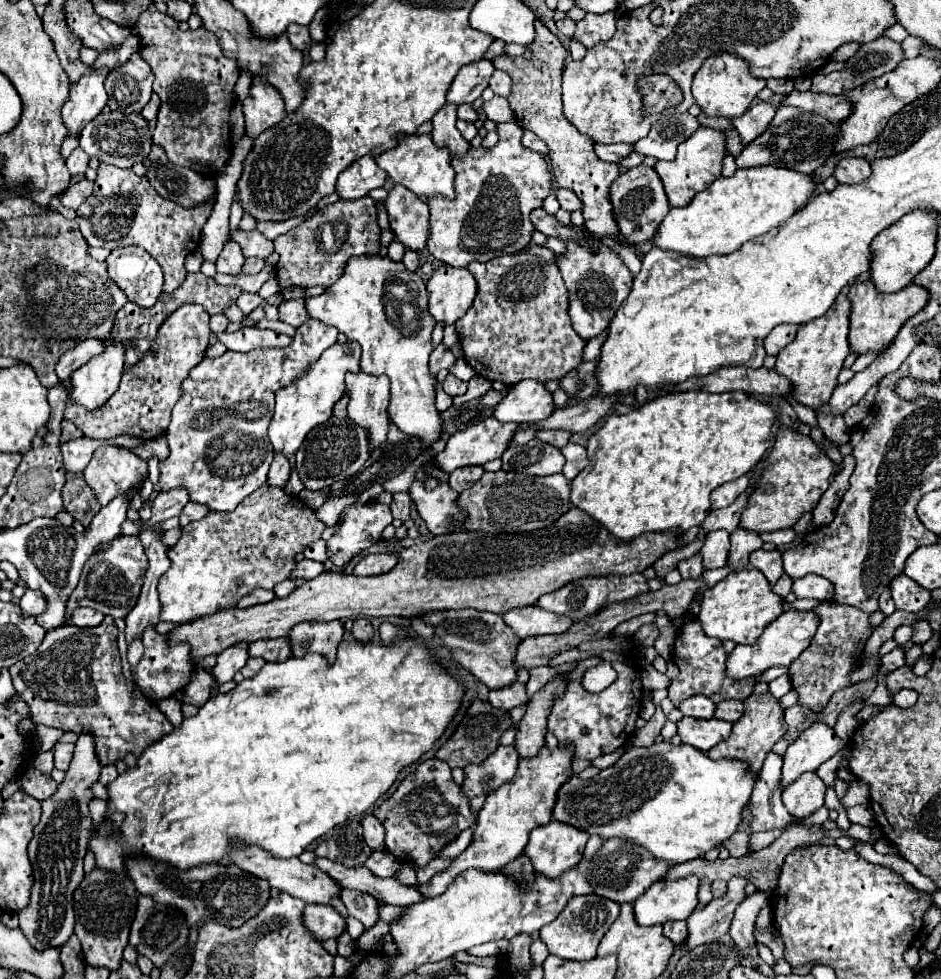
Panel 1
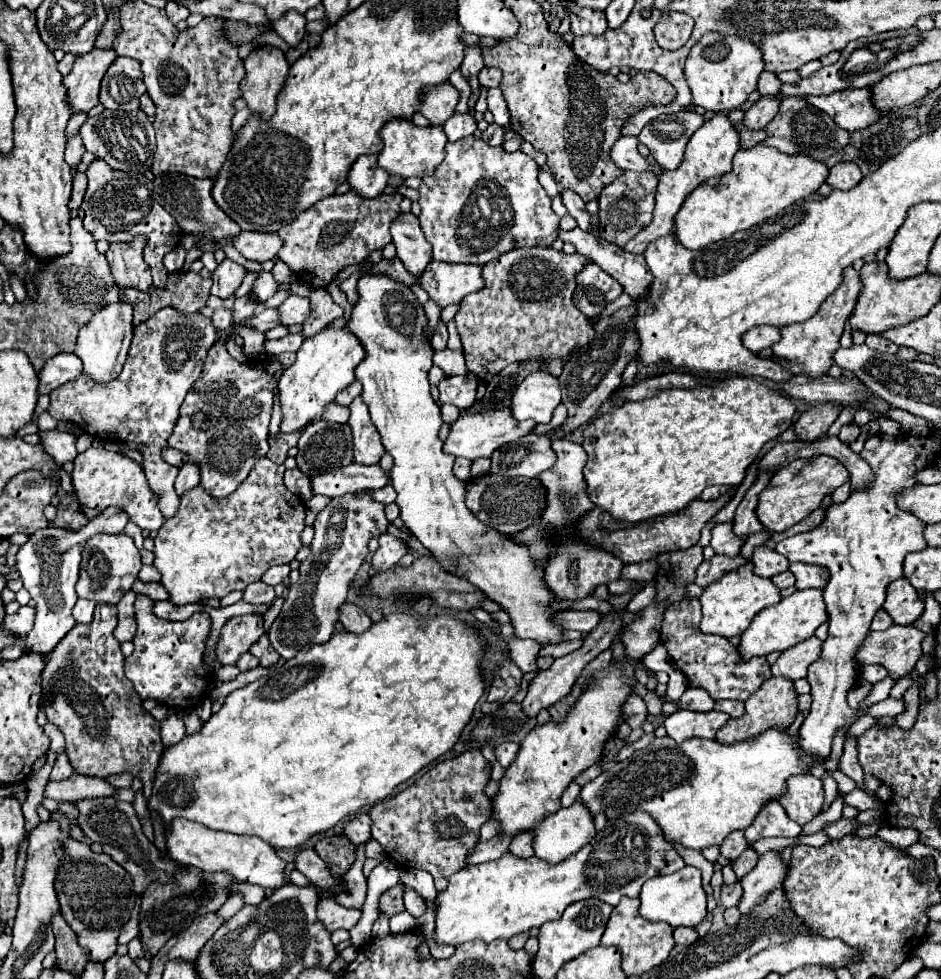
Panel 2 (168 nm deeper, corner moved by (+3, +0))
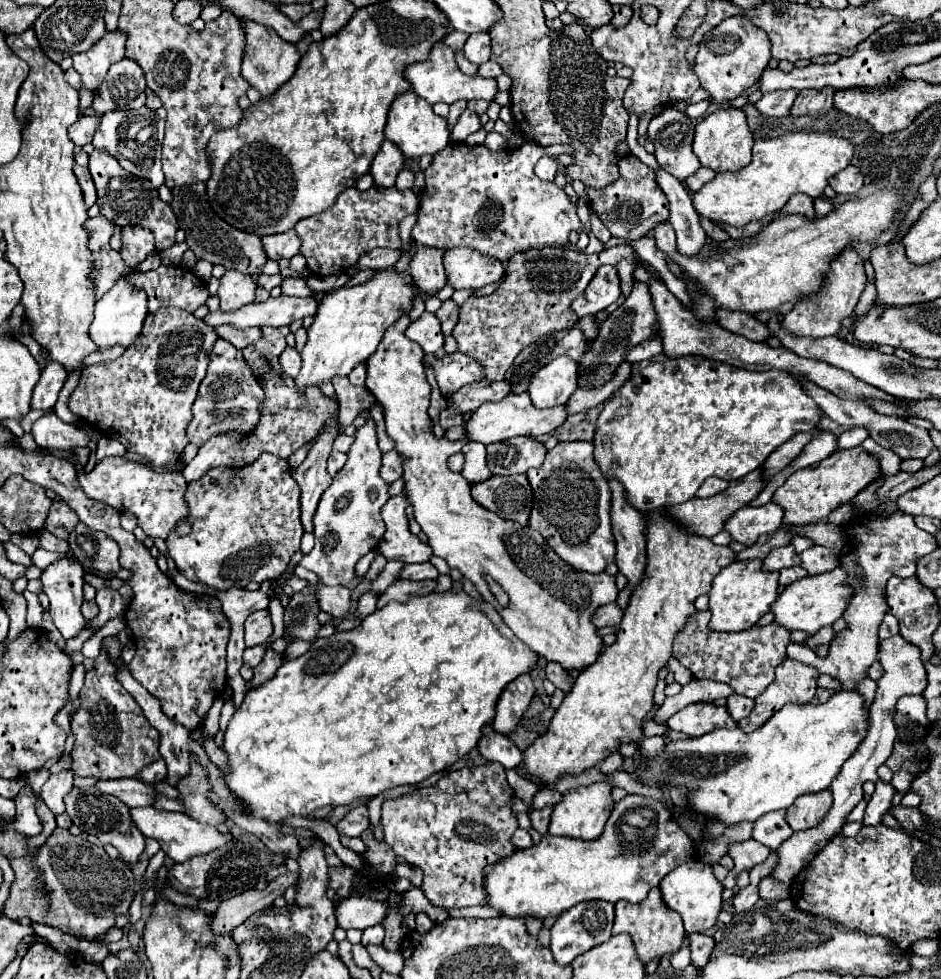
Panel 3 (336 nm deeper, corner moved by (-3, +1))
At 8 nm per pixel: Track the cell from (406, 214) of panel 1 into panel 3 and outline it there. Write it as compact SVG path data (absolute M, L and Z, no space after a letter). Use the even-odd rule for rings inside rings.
M411 241L411 251L413 251L413 261L409 271L417 281L417 287L427 295L435 295L447 285L443 269L443 251L419 245L415 241Z

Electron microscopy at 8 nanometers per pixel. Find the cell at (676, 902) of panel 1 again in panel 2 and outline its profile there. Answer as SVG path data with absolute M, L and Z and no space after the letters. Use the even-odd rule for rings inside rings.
M685 866L675 874L647 880L647 884L643 884L641 888L639 900L641 900L639 914L647 922L667 922L673 928L697 926L707 914L707 900L705 900L705 890L701 886L701 872L695 866Z

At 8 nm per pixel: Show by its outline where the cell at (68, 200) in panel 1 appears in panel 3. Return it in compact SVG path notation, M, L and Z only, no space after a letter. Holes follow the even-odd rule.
M75 165L75 177L83 189L83 195L85 195L85 203L91 207L97 199L93 199L93 195L97 195L97 189L95 189L95 183L93 183L93 177L89 173L87 167L81 167L81 165Z

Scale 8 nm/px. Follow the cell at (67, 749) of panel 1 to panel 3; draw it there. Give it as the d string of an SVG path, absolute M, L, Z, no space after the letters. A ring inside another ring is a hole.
M63 771L57 775L51 775L47 779L47 783L41 789L41 797L45 801L45 805L55 813L61 815L65 811L65 803L63 797L71 791L73 787L73 773L71 771Z

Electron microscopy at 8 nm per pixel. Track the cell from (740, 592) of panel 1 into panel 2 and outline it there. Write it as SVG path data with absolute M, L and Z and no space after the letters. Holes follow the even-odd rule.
M743 564L737 570L727 572L717 582L709 584L701 594L701 606L703 606L703 620L701 620L701 632L705 634L719 634L723 638L741 636L751 620L769 606L775 606L775 602L781 600L779 590L773 586L769 578L759 578L753 572L753 564Z

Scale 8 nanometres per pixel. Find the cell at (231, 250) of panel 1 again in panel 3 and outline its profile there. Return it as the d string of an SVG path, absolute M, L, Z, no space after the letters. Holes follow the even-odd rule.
M227 271L221 277L221 285L217 293L217 297L221 299L221 309L237 311L247 303L253 303L255 289L257 289L257 283L251 275L243 275L239 271Z

